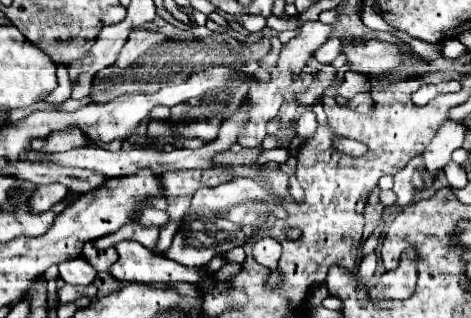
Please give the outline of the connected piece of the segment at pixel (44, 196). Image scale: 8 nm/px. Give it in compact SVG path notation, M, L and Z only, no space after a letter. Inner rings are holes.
M52 183L37 186L35 193L29 203L34 208L34 214L42 214L53 204L61 201L66 196L68 189L60 183Z

